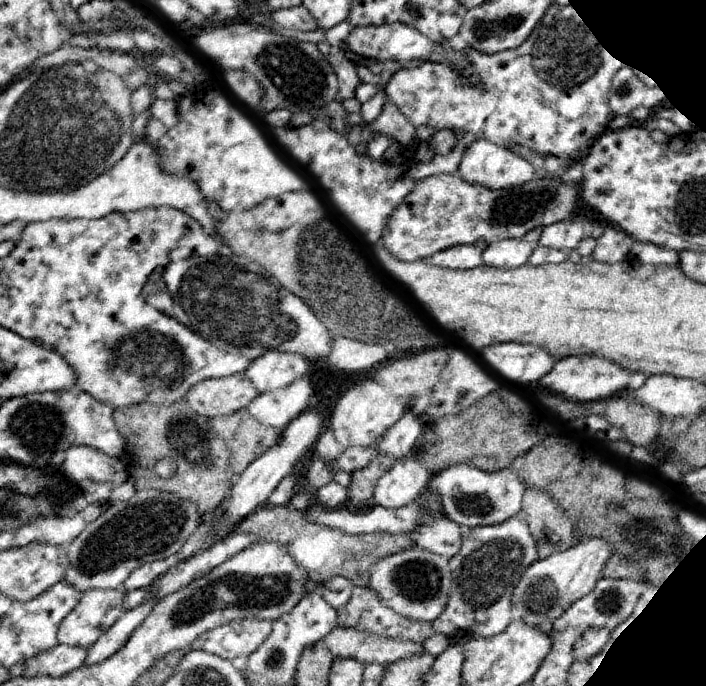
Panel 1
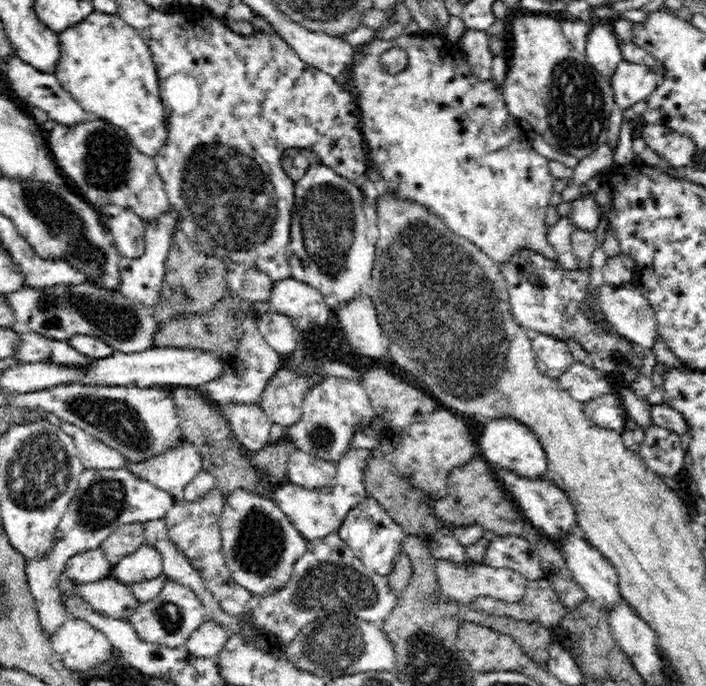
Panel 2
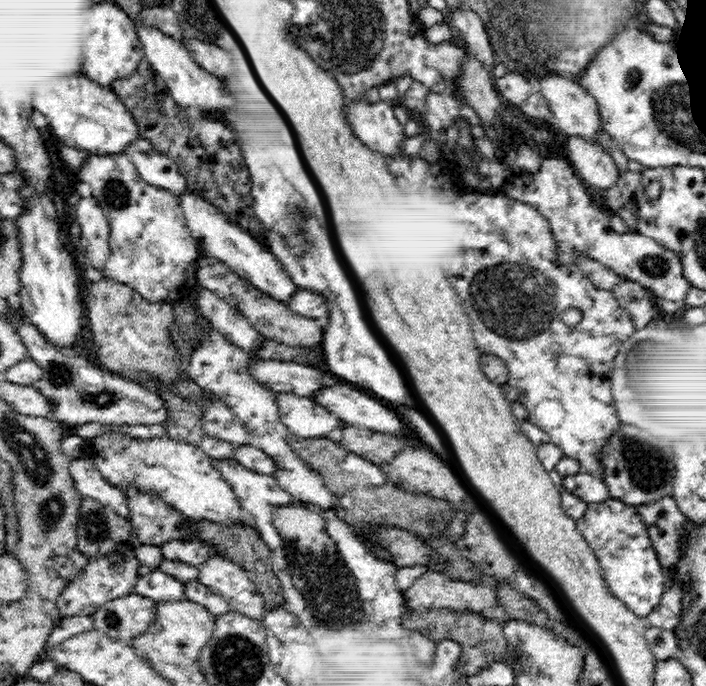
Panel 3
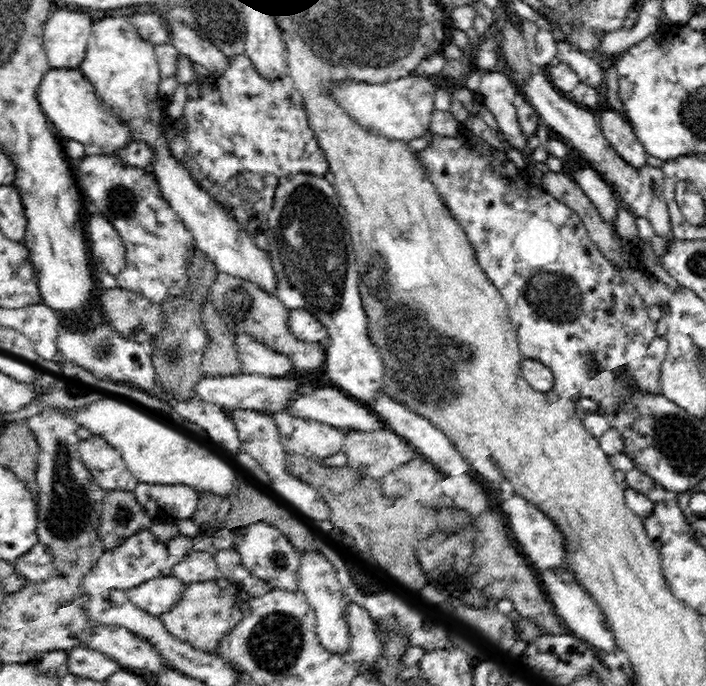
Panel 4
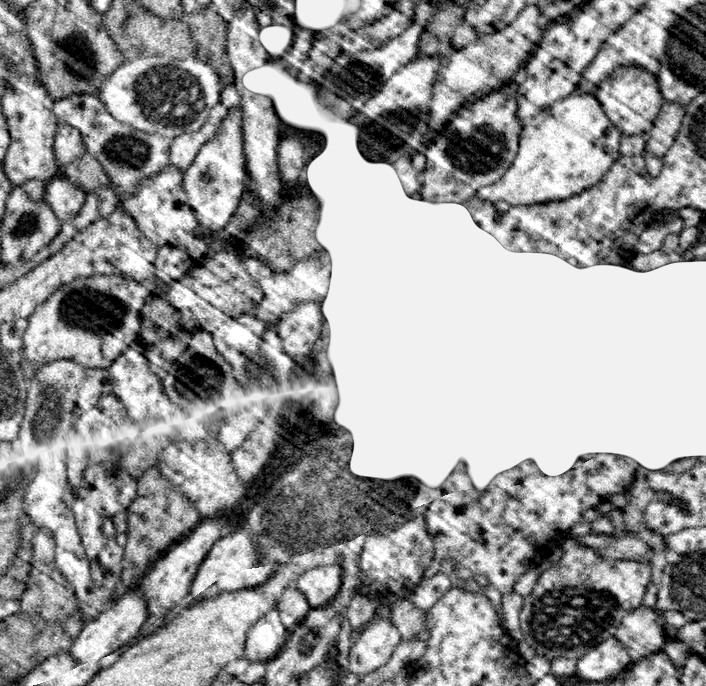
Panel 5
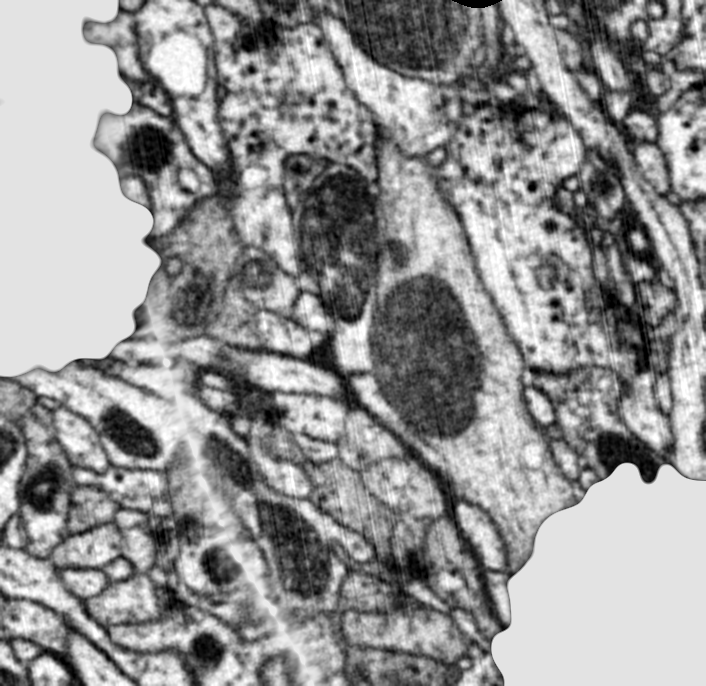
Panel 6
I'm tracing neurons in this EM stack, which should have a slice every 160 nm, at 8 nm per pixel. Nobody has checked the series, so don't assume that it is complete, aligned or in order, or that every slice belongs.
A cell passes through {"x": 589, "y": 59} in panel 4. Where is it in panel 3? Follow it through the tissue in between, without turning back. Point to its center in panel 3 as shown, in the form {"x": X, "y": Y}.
{"x": 575, "y": 115}

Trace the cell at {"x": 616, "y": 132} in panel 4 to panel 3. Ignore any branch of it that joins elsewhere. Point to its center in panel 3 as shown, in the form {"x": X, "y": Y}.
{"x": 595, "y": 166}

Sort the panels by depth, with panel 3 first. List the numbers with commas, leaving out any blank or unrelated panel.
3, 4, 6, 1, 2, 5

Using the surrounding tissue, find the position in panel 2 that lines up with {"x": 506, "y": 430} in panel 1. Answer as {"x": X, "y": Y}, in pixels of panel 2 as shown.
{"x": 420, "y": 509}

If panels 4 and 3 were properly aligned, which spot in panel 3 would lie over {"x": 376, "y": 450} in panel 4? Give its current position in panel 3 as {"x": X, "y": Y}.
{"x": 372, "y": 435}

